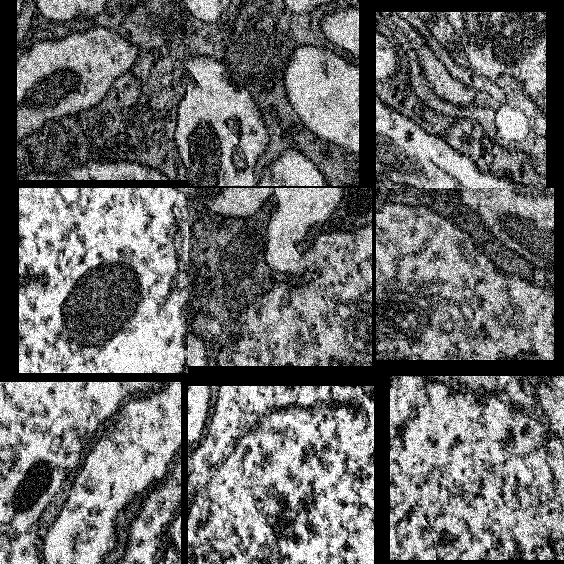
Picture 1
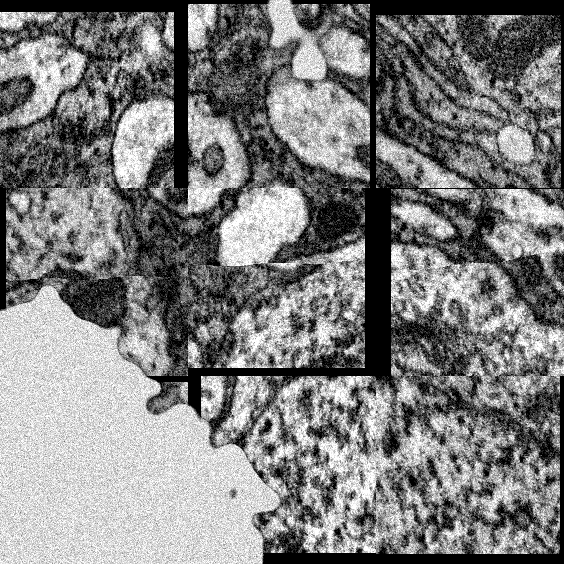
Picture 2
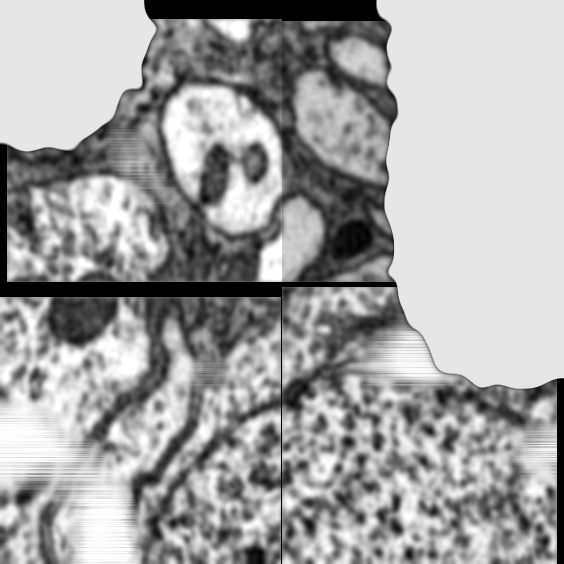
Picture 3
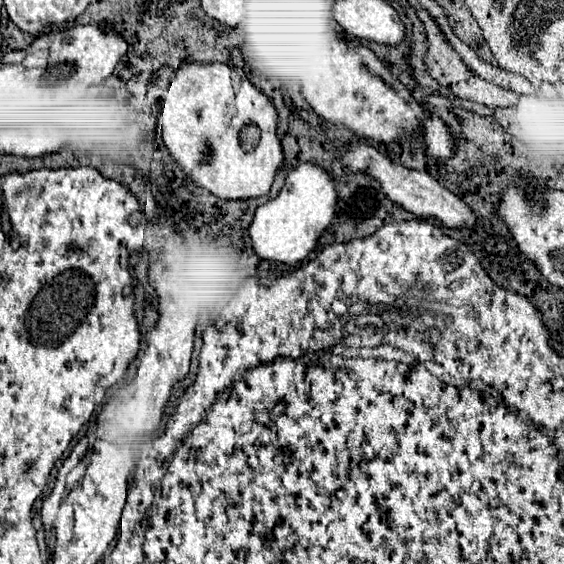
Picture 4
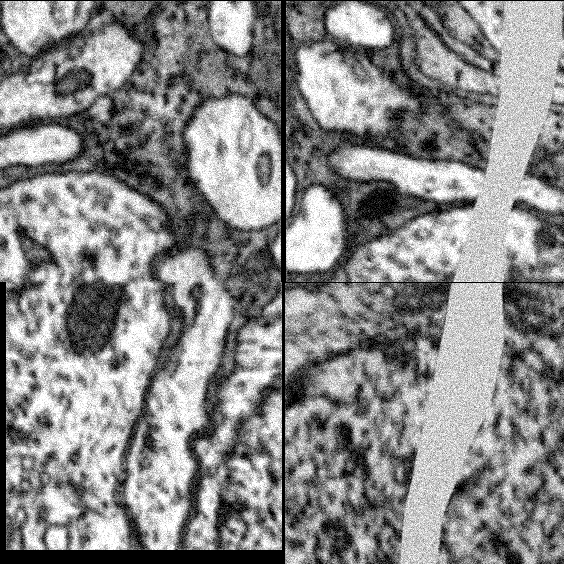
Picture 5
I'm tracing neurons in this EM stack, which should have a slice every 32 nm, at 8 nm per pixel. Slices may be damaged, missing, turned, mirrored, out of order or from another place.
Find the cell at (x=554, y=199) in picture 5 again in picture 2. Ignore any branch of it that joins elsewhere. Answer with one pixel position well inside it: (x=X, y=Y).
(x=421, y=218)

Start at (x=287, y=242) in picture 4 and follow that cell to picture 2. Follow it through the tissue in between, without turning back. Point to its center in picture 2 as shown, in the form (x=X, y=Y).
(x=273, y=212)

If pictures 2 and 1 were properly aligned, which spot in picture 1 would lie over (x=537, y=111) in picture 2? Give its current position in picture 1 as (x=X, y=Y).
(x=534, y=92)

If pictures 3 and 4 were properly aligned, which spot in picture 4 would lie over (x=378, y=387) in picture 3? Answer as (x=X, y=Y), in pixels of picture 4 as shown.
(x=387, y=381)

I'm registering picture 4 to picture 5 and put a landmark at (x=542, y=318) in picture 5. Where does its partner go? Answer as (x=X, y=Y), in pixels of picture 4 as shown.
(x=444, y=331)

